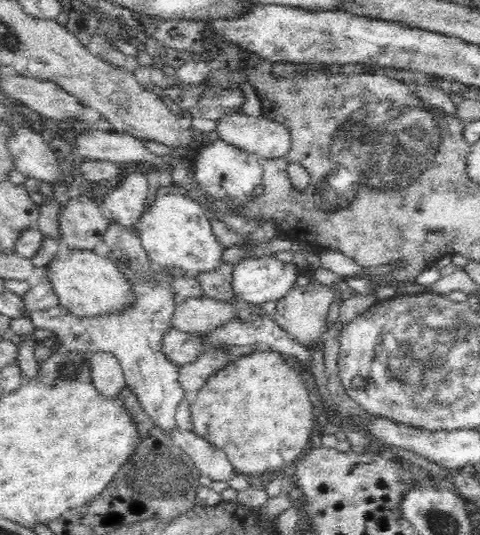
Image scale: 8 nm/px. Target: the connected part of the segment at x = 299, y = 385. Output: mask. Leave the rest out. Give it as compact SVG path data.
M262 348L250 354L240 356L237 360L233 360L227 364L213 377L209 377L207 384L203 385L203 388L199 389L199 392L191 396L190 411L193 421L192 426L194 427L193 431L198 437L201 437L203 440L211 443L215 448L223 451L240 475L253 479L263 475L263 473L287 473L292 471L296 467L297 461L302 459L304 456L303 451L305 452L305 447L307 447L309 440L316 440L315 434L318 432L316 427L317 416L313 416L313 403L311 401L307 385L305 385L305 381L301 377L300 369L294 369L293 364L289 364L280 353Z

